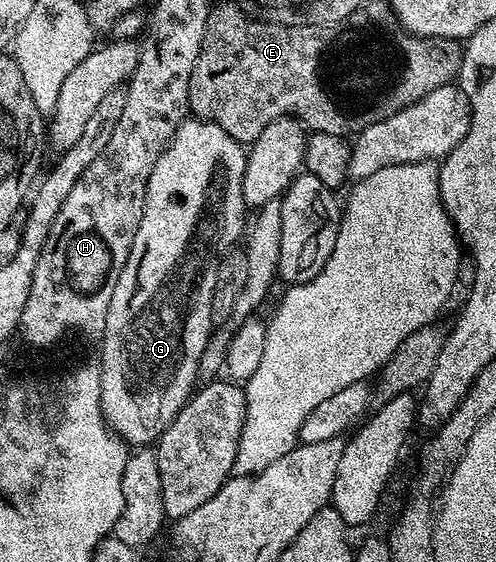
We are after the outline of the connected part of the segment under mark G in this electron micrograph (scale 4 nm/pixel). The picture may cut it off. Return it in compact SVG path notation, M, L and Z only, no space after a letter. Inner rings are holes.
M187 117L174 133L174 141L167 146L166 151L156 160L156 168L152 168L152 176L148 180L146 189L146 203L140 220L140 228L136 228L136 236L132 240L132 248L128 260L124 264L124 272L120 272L120 280L116 284L116 292L112 292L112 304L108 304L108 320L100 339L102 345L102 415L106 418L106 425L126 443L130 448L146 448L157 443L162 434L170 427L170 421L177 416L180 408L190 399L196 389L202 369L204 348L210 341L212 333L212 296L216 288L216 272L220 256L235 245L234 242L243 237L248 226L248 207L244 200L244 168L246 167L247 151L243 143L238 142L224 128L215 122L204 122L200 118Z

